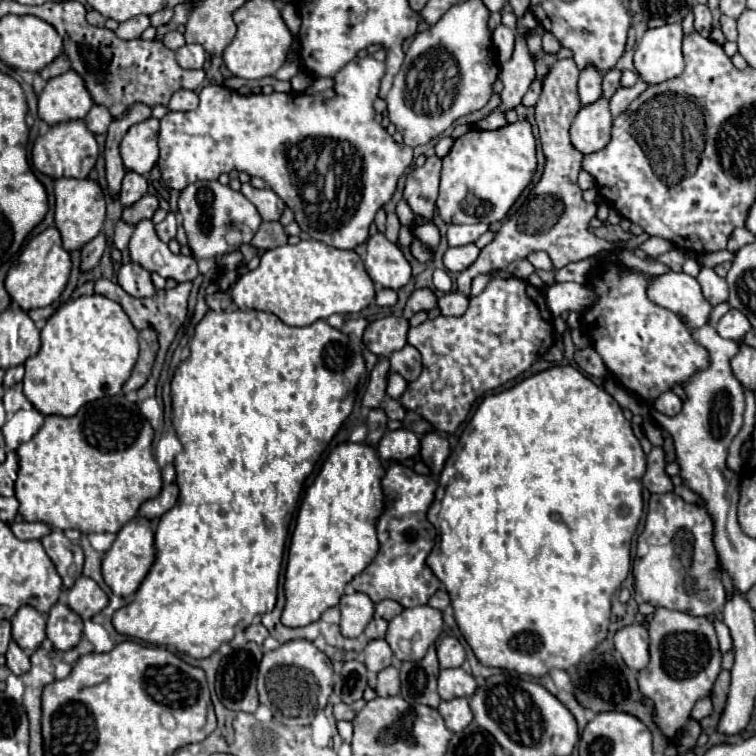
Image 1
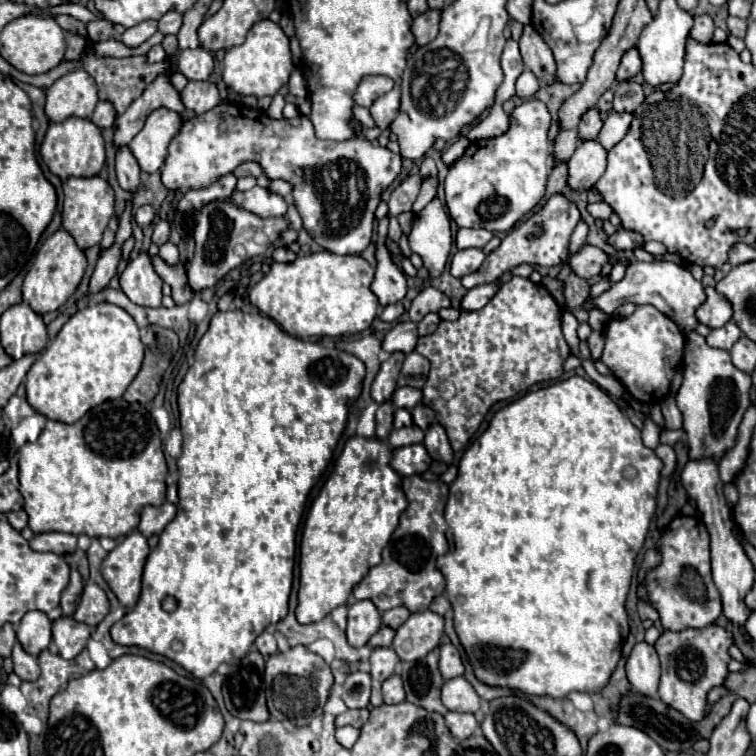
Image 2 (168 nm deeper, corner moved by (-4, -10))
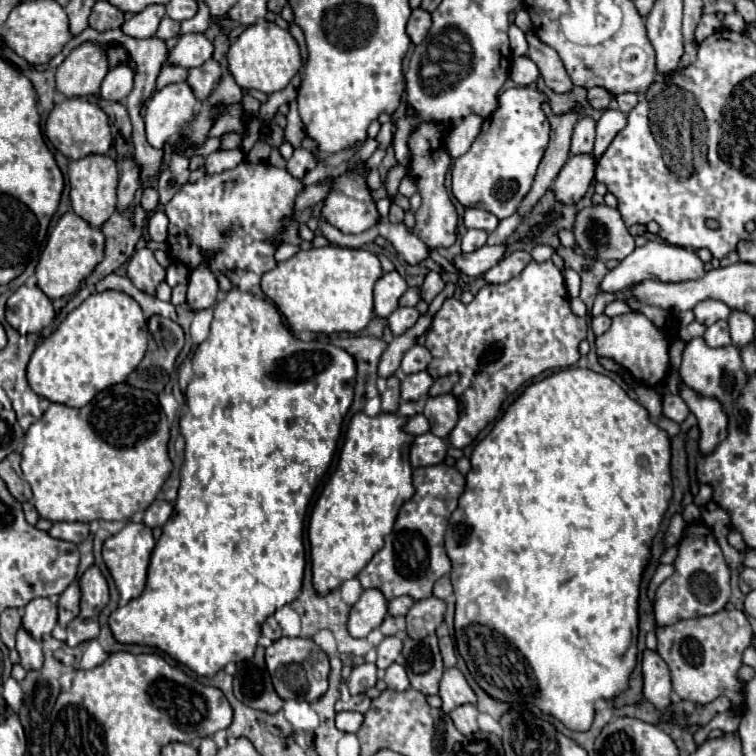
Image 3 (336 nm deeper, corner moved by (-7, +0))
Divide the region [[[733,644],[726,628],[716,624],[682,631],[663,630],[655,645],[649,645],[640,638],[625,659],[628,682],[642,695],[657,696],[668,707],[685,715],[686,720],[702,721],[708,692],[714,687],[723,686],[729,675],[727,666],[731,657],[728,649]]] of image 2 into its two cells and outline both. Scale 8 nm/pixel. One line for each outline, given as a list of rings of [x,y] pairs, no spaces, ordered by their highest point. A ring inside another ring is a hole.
[[[716,624],[682,631],[661,631],[656,644],[653,645],[661,664],[657,697],[668,707],[685,715],[686,720],[702,721],[708,692],[714,687],[723,686],[729,675],[727,666],[731,657],[728,649],[733,644],[732,636],[726,628]]]
[[[640,638],[629,652],[625,671],[631,688],[648,697],[657,696],[661,676],[657,651]]]

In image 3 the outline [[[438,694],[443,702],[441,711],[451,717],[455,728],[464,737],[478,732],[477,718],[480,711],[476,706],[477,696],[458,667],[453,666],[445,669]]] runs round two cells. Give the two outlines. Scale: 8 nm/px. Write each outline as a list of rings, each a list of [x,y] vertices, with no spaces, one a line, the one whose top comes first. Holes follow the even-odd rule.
[[[456,666],[446,668],[443,672],[438,694],[443,702],[441,711],[446,714],[458,706],[477,703],[476,694]]]
[[[476,704],[461,705],[454,709],[454,711],[451,711],[451,713],[448,713],[455,728],[457,728],[464,737],[478,732],[477,718],[479,714],[480,711],[477,710]]]

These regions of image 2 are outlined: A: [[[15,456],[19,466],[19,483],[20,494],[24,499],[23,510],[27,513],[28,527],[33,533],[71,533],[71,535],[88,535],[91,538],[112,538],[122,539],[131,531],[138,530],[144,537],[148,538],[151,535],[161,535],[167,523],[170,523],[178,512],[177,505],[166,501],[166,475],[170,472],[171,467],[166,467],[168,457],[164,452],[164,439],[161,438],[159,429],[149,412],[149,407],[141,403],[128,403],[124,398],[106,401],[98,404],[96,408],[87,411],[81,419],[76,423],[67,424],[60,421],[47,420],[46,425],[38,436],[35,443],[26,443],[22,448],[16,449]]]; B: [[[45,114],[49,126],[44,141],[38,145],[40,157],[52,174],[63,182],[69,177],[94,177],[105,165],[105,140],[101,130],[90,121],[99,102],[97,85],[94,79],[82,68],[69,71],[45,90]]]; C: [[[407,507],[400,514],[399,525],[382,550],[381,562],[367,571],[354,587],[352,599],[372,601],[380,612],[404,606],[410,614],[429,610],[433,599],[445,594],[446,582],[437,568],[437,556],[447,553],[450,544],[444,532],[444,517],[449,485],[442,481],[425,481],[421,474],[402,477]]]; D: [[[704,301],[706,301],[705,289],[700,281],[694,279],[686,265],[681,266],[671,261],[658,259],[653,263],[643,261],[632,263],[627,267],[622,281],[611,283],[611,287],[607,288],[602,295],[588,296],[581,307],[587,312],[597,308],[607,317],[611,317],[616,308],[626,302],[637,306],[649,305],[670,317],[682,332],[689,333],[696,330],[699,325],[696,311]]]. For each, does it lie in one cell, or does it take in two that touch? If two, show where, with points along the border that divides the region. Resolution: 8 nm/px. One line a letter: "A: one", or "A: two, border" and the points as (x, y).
A: two, border (165, 500), (159, 505), (147, 505), (141, 511), (137, 529)
B: two, border (89, 119), (70, 116), (59, 122), (49, 122)
C: one
D: one

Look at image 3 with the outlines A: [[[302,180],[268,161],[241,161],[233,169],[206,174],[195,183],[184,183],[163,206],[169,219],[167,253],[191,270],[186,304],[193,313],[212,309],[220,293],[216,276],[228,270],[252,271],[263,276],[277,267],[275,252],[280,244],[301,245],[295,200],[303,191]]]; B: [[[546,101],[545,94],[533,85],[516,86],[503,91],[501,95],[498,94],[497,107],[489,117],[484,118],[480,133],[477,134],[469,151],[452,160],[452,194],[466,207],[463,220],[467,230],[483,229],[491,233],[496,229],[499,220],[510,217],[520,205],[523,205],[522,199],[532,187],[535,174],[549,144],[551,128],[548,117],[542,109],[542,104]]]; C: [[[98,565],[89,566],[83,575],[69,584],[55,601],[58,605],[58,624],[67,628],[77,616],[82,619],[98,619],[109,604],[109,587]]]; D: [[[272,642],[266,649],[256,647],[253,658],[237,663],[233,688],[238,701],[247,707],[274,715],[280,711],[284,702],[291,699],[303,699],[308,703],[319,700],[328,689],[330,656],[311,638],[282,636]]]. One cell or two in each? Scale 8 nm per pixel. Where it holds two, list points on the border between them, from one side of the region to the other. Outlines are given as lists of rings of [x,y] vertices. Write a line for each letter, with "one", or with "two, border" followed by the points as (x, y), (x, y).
A: two, border (191, 270), (206, 260), (208, 266), (216, 275)
B: two, border (466, 208), (468, 206), (483, 208), (500, 219)
C: two, border (77, 579), (80, 593), (79, 615)
D: two, border (264, 649), (263, 658), (266, 671), (274, 690), (284, 701)

